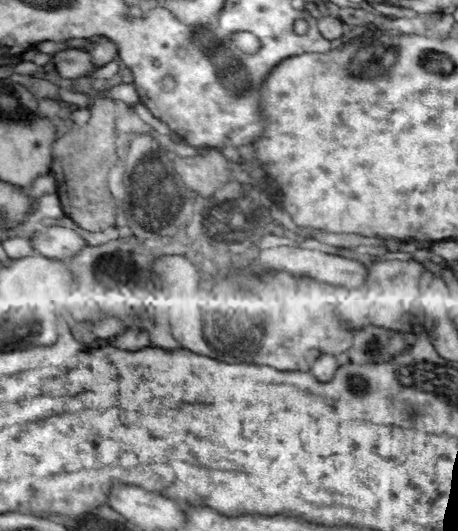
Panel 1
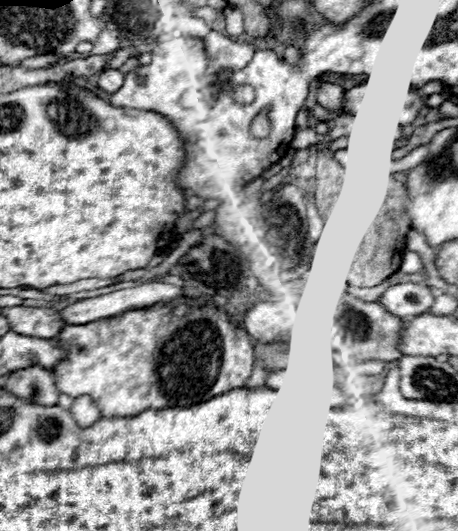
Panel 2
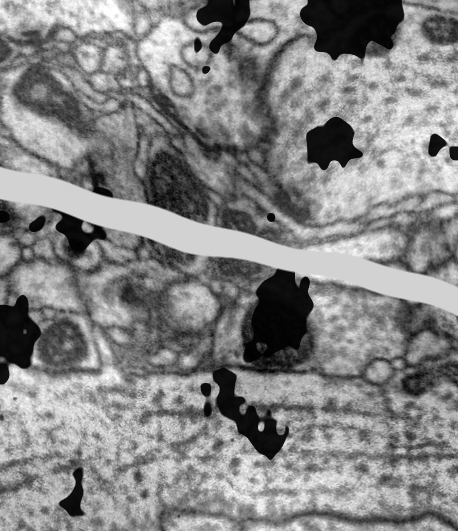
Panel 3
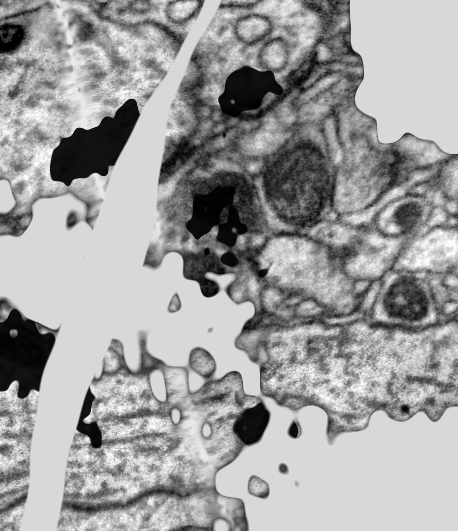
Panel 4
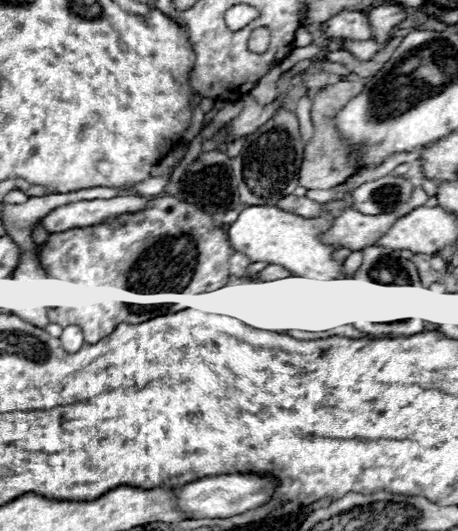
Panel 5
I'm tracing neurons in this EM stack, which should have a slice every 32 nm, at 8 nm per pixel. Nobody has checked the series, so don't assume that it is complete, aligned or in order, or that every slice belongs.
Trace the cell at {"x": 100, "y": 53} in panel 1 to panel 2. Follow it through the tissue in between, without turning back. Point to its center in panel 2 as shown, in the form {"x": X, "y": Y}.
{"x": 332, "y": 96}

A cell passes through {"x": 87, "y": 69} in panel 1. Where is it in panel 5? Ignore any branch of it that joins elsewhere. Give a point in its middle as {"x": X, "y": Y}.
{"x": 386, "y": 17}

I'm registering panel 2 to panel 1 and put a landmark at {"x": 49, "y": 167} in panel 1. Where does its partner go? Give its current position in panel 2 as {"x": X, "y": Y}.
{"x": 413, "y": 221}

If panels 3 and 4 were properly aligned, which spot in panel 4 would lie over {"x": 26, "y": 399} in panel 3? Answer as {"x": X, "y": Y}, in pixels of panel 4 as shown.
{"x": 444, "y": 352}

